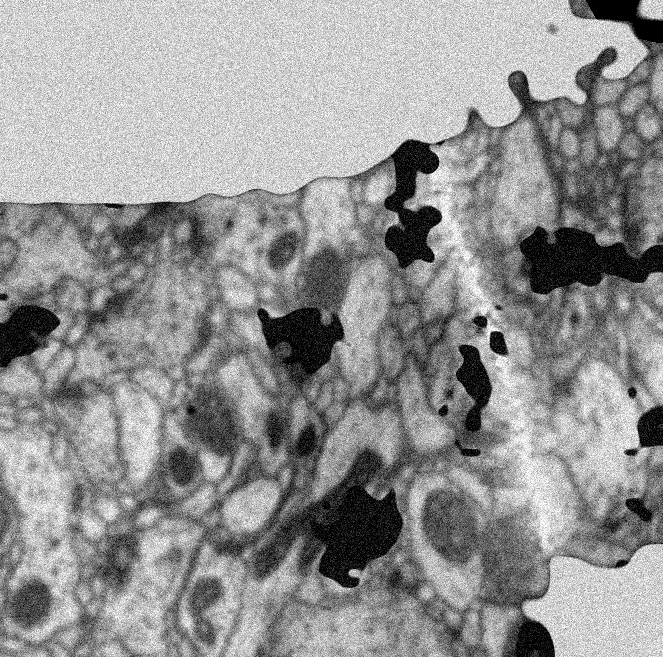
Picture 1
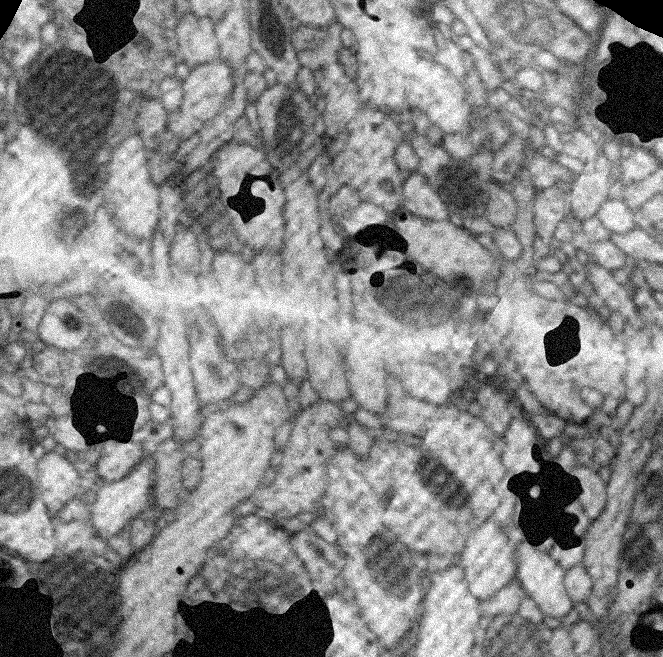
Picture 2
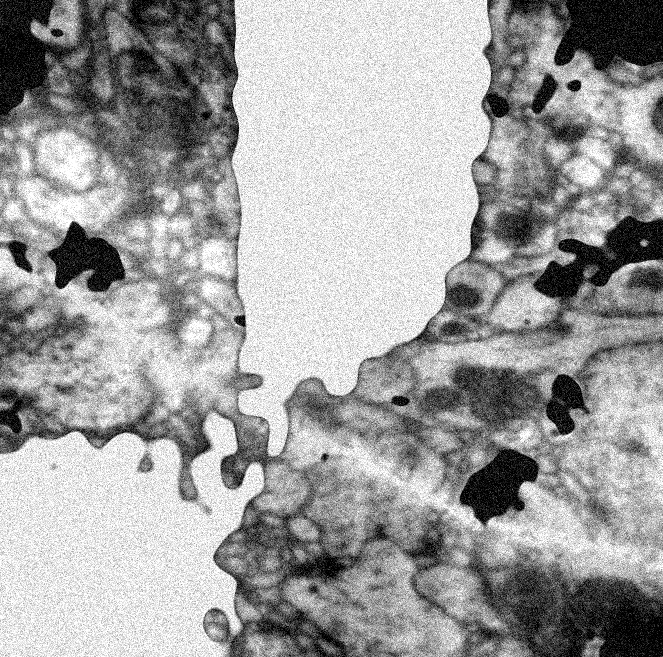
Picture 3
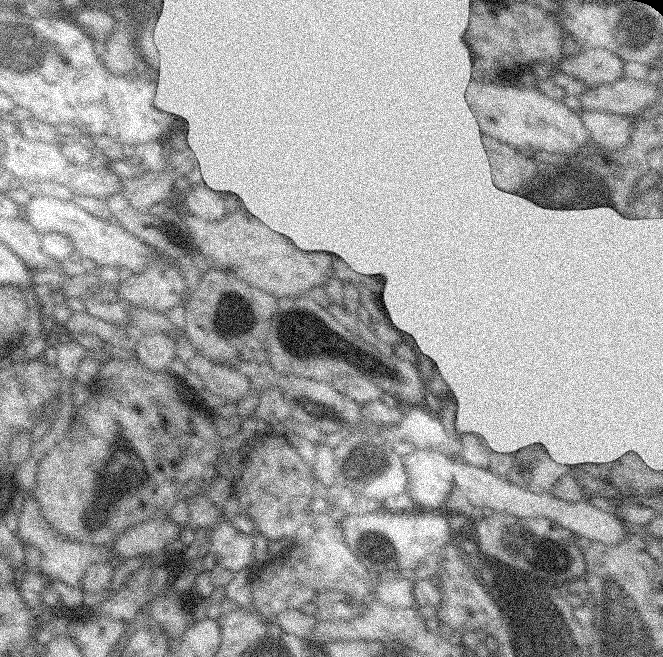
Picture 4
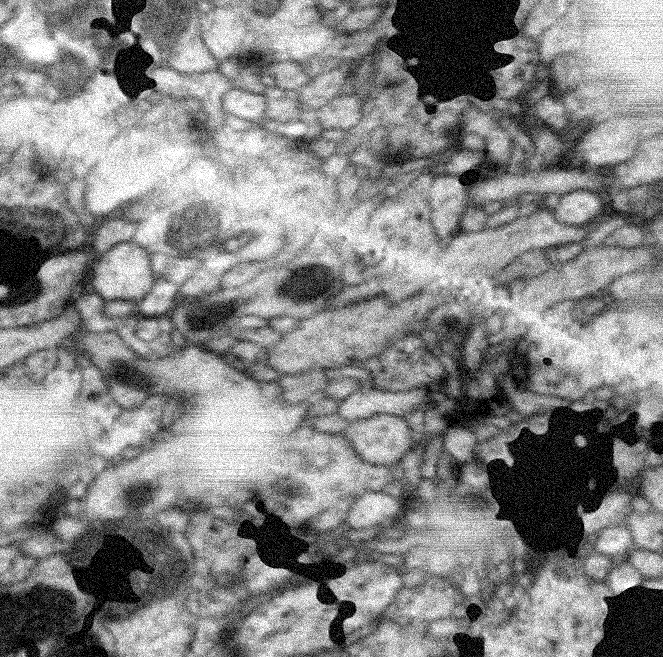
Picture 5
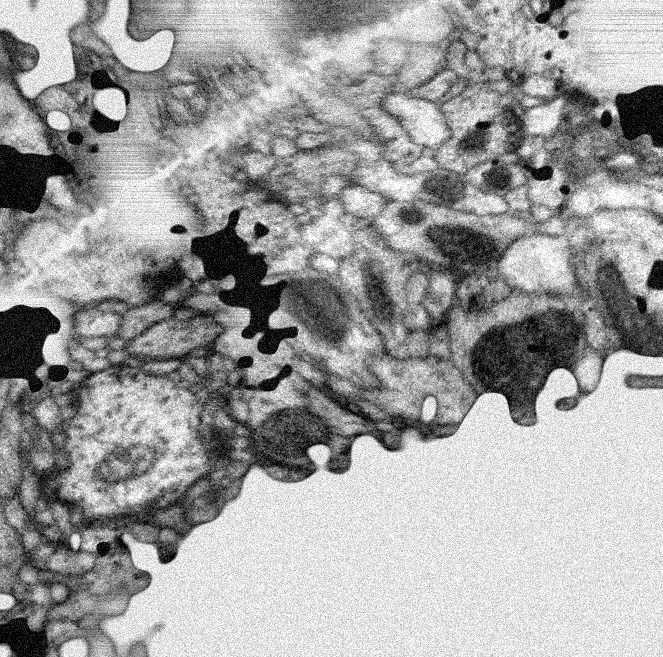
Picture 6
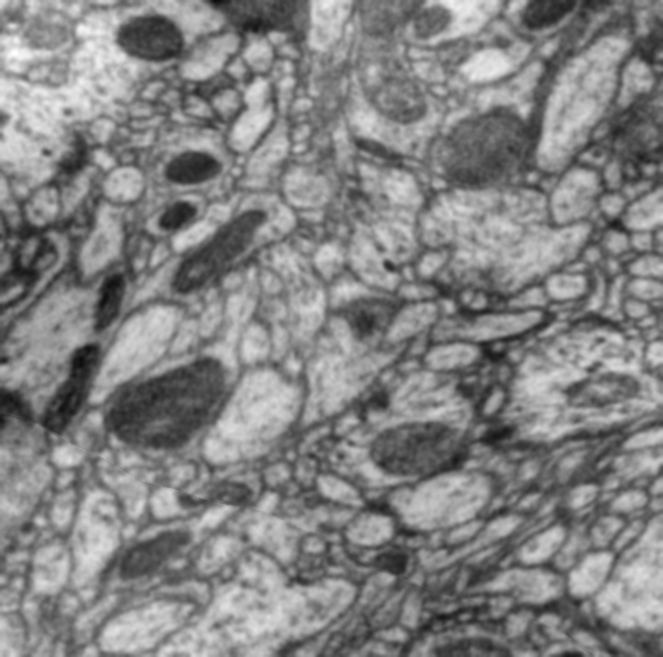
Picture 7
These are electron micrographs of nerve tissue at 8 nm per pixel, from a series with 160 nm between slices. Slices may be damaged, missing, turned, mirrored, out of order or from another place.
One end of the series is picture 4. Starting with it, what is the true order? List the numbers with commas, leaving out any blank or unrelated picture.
4, 5, 1, 3, 6, 7, 2

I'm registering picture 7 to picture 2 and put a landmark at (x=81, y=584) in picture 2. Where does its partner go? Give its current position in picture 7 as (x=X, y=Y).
(x=275, y=11)

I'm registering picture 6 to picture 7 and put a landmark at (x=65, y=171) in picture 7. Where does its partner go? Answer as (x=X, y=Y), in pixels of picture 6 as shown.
(x=584, y=98)

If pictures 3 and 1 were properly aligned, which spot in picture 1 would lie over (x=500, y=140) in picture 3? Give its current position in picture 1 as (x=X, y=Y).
(x=102, y=429)

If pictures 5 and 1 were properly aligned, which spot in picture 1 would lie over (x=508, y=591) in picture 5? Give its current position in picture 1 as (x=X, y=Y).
(x=615, y=235)

